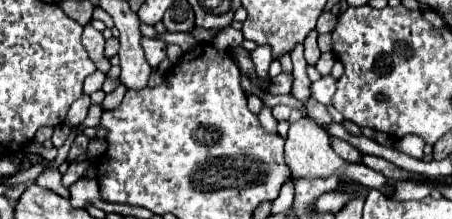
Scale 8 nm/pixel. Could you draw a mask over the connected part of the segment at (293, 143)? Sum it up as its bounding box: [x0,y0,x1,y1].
[284,118,394,196]

